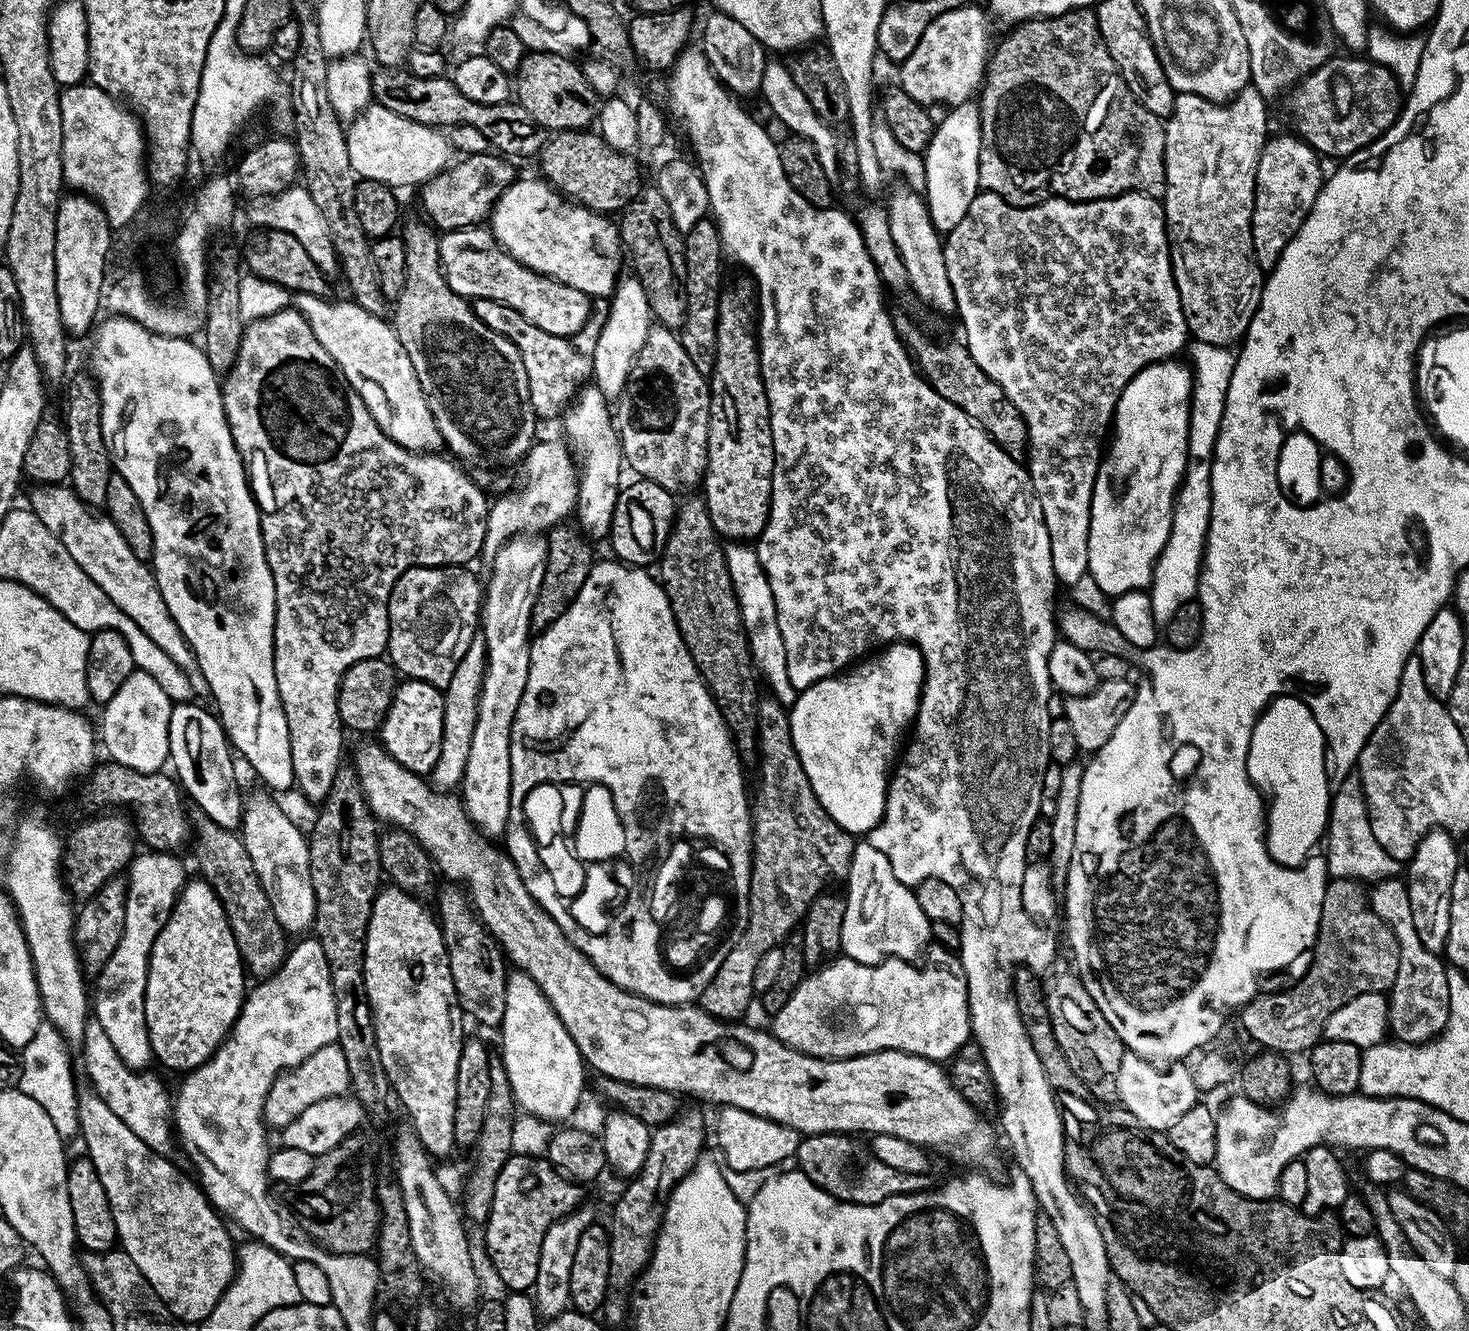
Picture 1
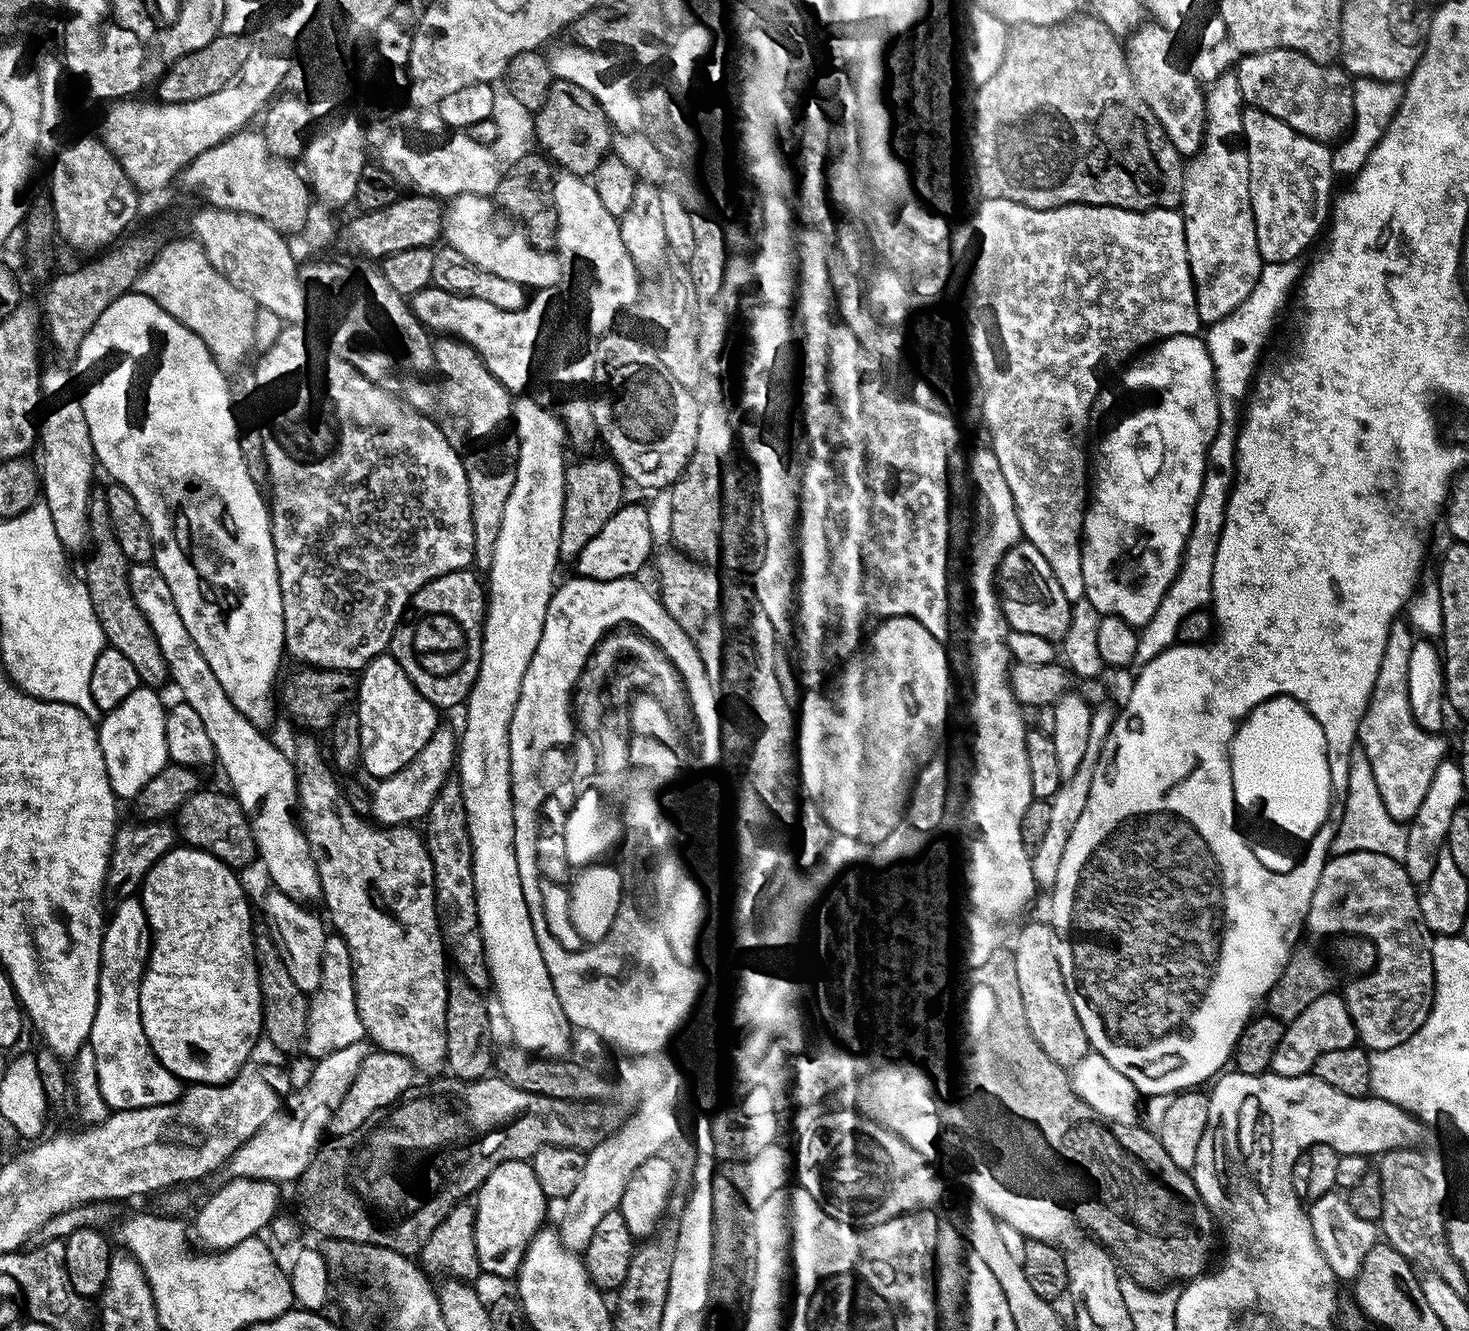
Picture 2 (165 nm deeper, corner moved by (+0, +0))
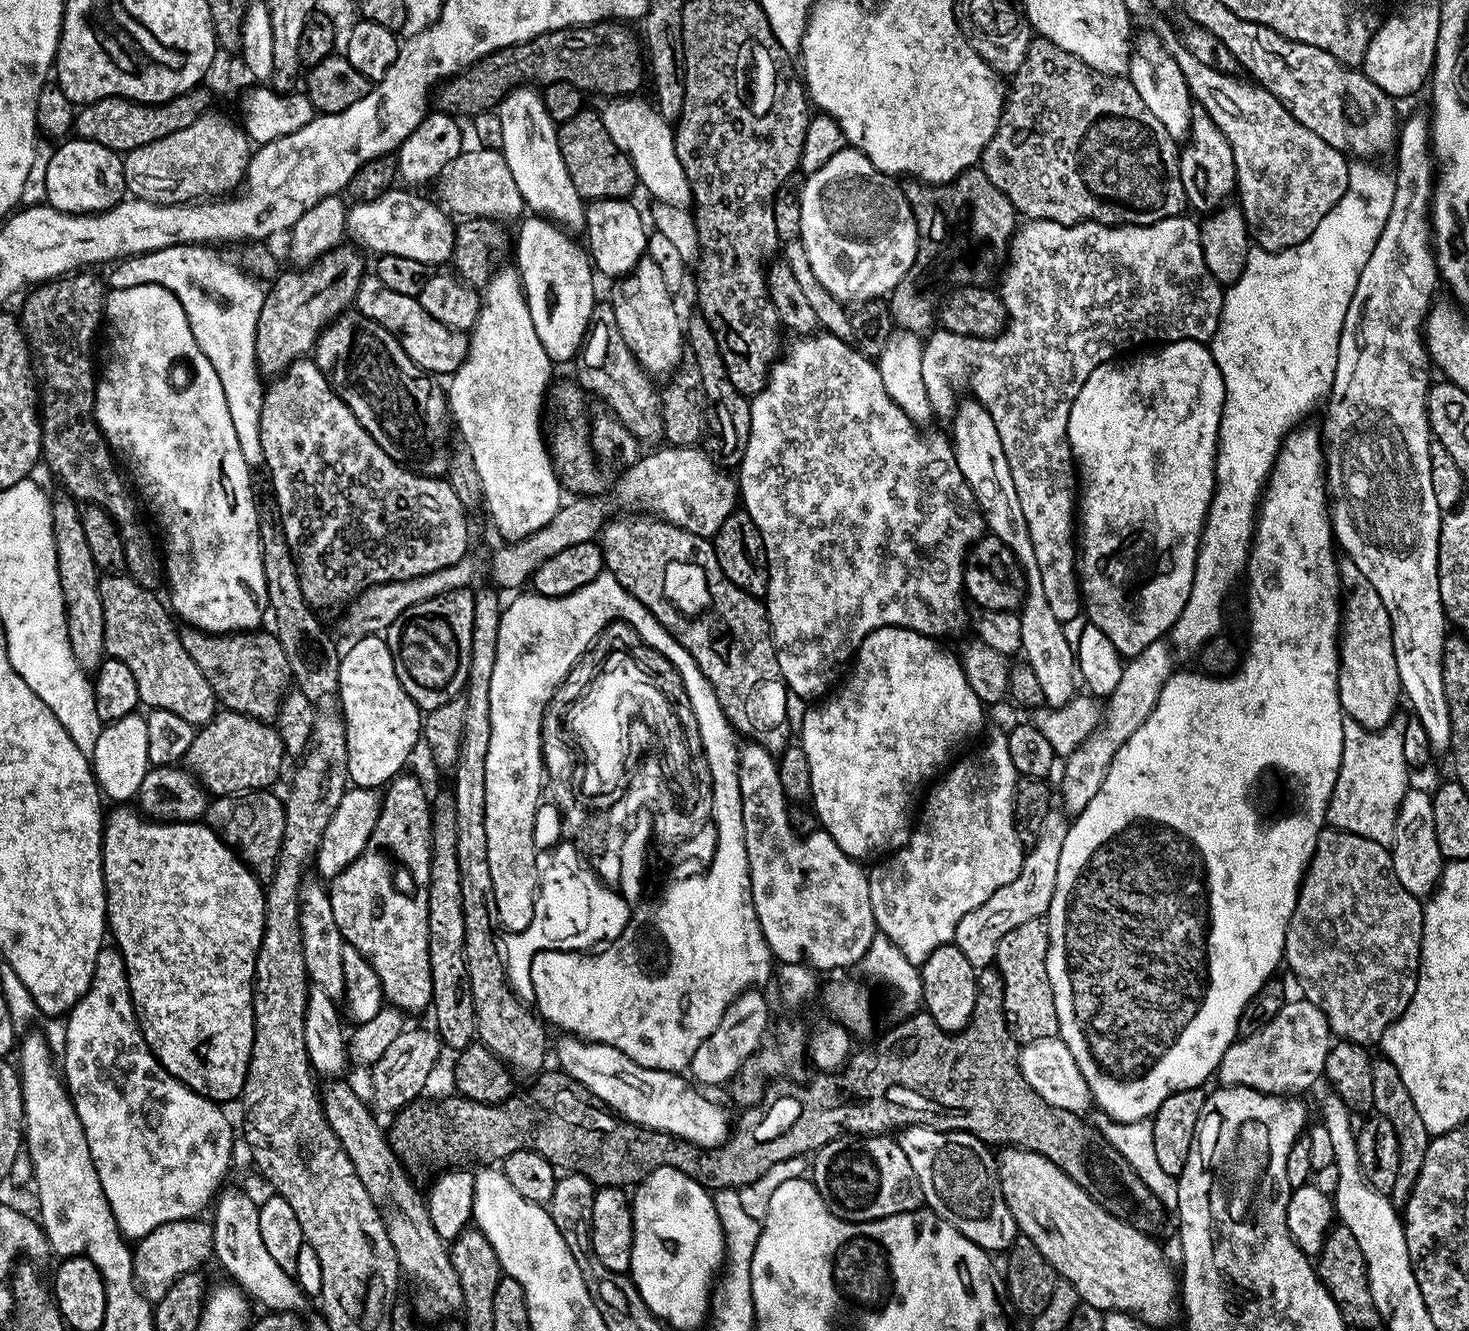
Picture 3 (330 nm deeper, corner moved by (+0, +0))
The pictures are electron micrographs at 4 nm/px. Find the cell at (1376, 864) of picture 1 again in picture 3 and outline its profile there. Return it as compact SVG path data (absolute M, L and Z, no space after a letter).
M1345 719L1342 730L1342 762L1328 803L1327 823L1331 827L1370 838L1370 842L1391 845L1402 798L1410 787L1410 769L1402 754L1405 721L1393 719L1385 728L1364 728Z

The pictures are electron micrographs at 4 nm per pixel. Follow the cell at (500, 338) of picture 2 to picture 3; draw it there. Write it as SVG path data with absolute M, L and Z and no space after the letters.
M375 274L365 275L361 280L356 291L354 308L366 318L374 318L374 322L386 326L386 330L390 330L390 334L398 338L402 350L406 350L408 357L429 374L437 374L436 372L451 374L466 358L468 336L463 331L447 328L445 324L426 314L417 297L394 294L390 286L382 286L382 282Z

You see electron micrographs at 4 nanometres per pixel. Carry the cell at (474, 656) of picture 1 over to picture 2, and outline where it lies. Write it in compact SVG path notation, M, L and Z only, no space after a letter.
M444 726L437 727L430 741L402 770L383 777L374 792L370 794L370 814L377 819L379 825L385 827L401 827L418 821L427 816L430 803L434 802L434 794L441 789L451 775L455 755L458 751L458 738Z

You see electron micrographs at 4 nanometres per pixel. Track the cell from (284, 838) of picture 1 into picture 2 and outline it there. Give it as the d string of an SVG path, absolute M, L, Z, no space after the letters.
M268 890L264 896L264 920L268 923L266 931L282 954L286 970L290 970L290 978L294 978L294 986L305 994L311 994L320 987L326 935L325 921L320 921L308 908L311 907L290 898L285 892Z

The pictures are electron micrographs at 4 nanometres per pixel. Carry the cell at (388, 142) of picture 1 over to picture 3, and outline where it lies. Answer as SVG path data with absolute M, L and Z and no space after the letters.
M477 147L475 151L461 152L458 158L454 158L444 167L438 177L441 196L439 199L460 218L491 218L501 222L514 219L515 221L521 215L519 212L525 211L526 205L518 190L518 182L514 182L514 174L510 174L510 166L506 166L503 151L482 147Z

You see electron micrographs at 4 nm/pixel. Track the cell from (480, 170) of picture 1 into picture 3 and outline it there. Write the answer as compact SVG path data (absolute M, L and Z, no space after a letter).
M352 246L331 248L315 264L305 267L303 270L292 270L296 272L281 271L275 277L274 283L271 285L273 288L260 300L260 313L256 323L256 367L259 368L261 377L275 378L279 376L295 360L305 359L315 349L316 339L323 334L324 327L332 323L336 317L341 316L355 301L358 286L366 275L363 258L365 259Z

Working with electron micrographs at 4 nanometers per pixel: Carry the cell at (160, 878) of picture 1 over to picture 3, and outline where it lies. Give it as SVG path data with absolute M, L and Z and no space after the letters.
M105 946L100 949L98 962L94 966L94 978L90 982L88 992L74 1005L72 1011L66 1016L66 1046L62 1055L62 1078L66 1083L68 1095L71 1096L73 1106L76 1107L78 1118L85 1128L86 1140L89 1142L90 1155L93 1158L94 1169L97 1170L98 1180L102 1186L102 1192L106 1196L113 1218L120 1228L123 1237L132 1242L139 1242L144 1236L150 1234L156 1227L175 1220L191 1220L201 1215L203 1208L213 1203L217 1195L220 1182L228 1172L232 1164L232 1124L228 1116L223 1112L221 1105L214 1100L207 1100L200 1096L192 1088L188 1088L178 1078L174 1078L160 1064L160 1059L152 1053L151 1048L144 1041L144 1033L141 1032L136 1019L136 1010L132 1006L132 995L128 989L128 971L124 965L124 956L119 947Z

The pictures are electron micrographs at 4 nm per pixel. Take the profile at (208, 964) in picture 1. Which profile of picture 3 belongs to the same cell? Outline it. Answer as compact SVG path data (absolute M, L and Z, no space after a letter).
M116 806L107 813L104 825L104 889L108 907L107 927L115 943L124 956L128 971L128 989L132 995L132 1006L144 1041L152 1053L160 1059L162 1067L174 1078L178 1078L188 1088L194 1089L207 1100L225 1102L241 1095L244 1079L248 1073L248 1063L254 1042L254 1014L252 1013L252 980L256 976L256 955L264 933L264 893L261 881L252 869L223 844L203 822L181 824L179 822L157 822L145 818L135 807Z

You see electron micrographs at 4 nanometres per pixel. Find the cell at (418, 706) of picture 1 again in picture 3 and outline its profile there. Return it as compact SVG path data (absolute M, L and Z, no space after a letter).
M383 635L362 636L351 641L352 644L341 655L338 670L339 711L344 718L346 730L346 750L348 751L348 778L357 788L383 789L389 782L405 771L404 763L412 756L412 751L422 740L422 710L406 694L398 674L394 670L394 658Z

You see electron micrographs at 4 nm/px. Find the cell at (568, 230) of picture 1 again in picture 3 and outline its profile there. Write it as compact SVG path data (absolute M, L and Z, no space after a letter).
M393 186L378 198L353 203L348 208L346 223L350 240L352 236L351 243L359 246L365 253L398 254L402 258L415 258L418 262L433 266L449 263L456 245L456 224L453 217L435 199L427 200L426 197L415 196L412 192L415 191Z

